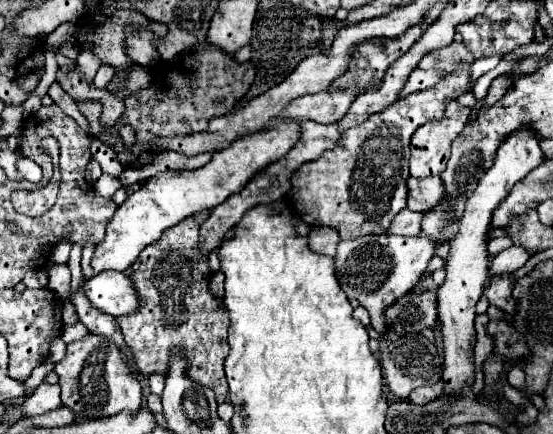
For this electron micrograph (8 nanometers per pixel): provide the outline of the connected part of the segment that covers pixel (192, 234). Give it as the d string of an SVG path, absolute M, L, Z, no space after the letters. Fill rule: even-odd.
M197 212L195 216L189 216L187 220L179 222L177 226L167 228L167 232L163 232L163 236L155 242L149 244L141 254L139 260L135 260L135 264L131 264L131 268L125 270L125 274L133 280L141 304L137 308L135 314L131 316L119 316L117 324L121 326L123 338L129 346L129 350L133 352L135 358L135 366L141 374L165 374L167 364L169 364L169 354L175 348L175 344L181 344L181 354L187 356L189 362L189 372L187 376L191 380L197 380L199 384L209 386L215 396L217 402L225 402L227 400L227 378L223 372L223 362L227 358L229 352L229 344L227 344L227 328L229 328L229 316L227 310L223 306L221 300L217 300L211 292L209 292L209 266L207 266L207 258L199 252L199 226L207 220L209 212Z

